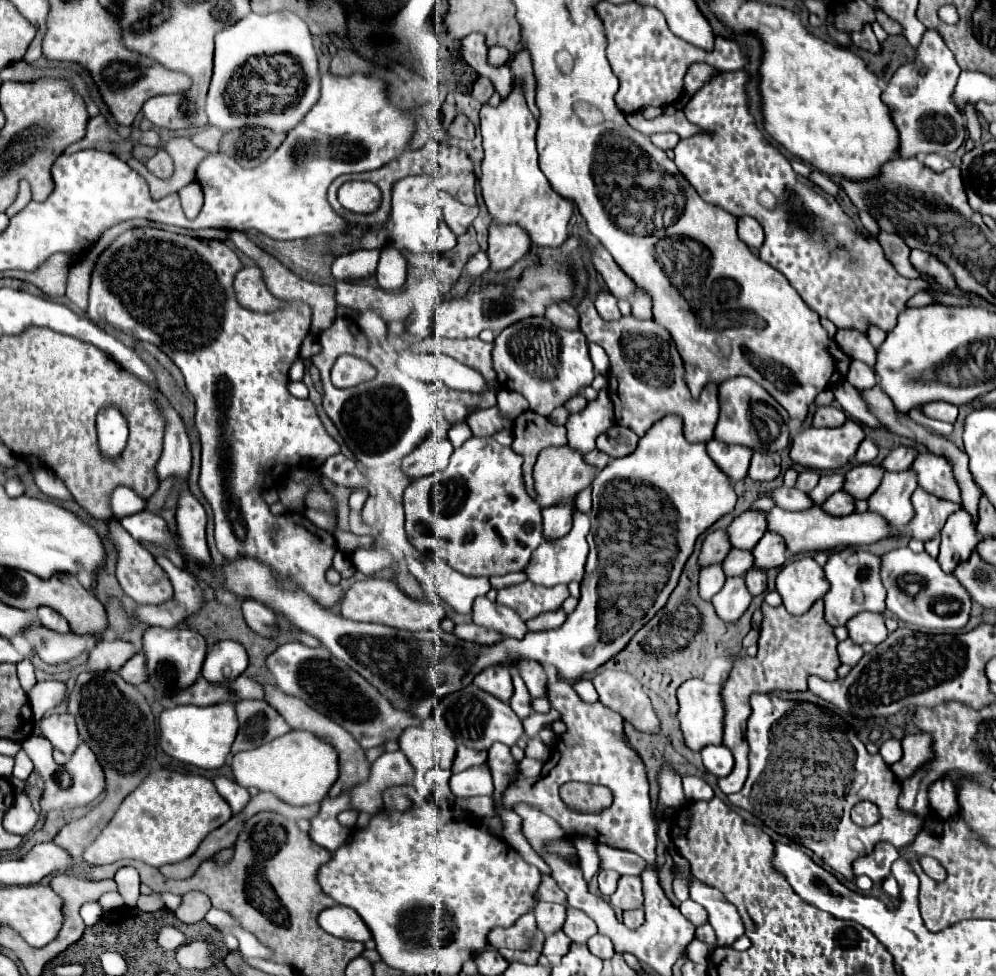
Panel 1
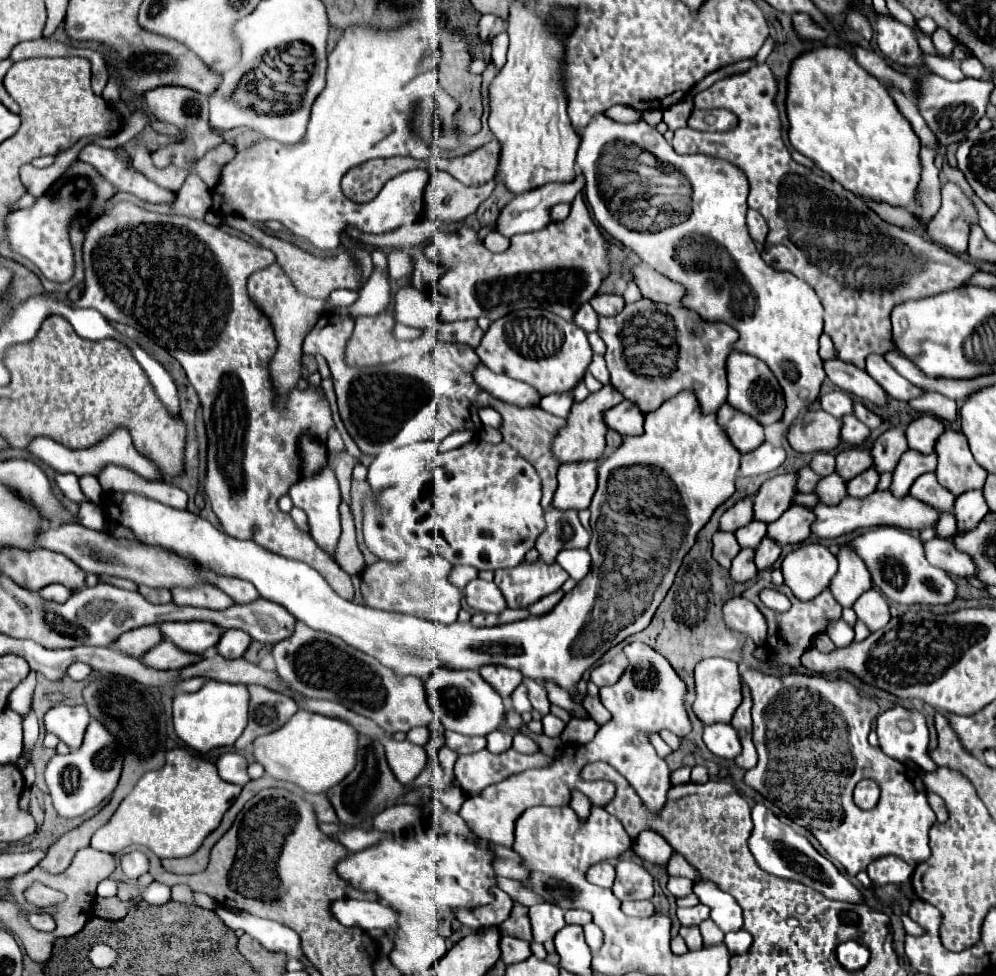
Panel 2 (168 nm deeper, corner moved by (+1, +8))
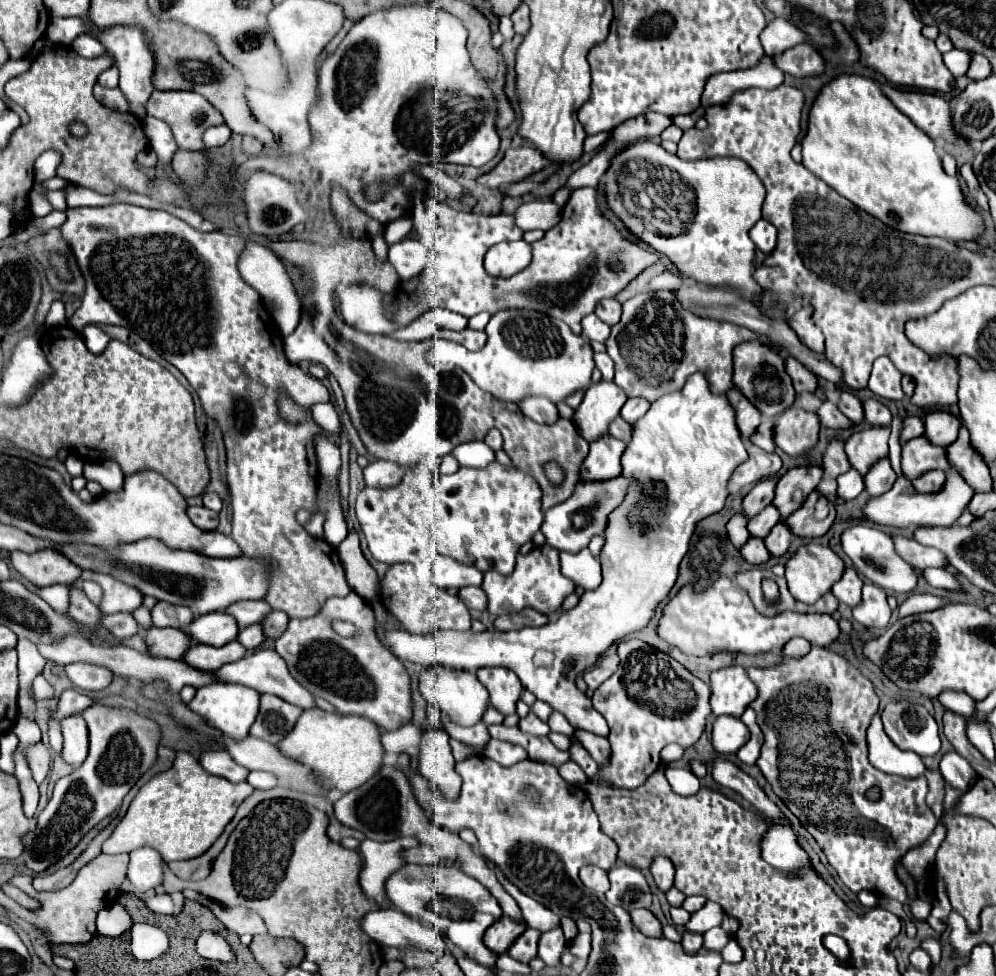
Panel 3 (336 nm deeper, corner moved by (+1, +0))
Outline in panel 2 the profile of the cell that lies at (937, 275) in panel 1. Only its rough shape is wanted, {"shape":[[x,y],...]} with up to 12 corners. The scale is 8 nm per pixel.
{"shape":[[945,183],[939,213],[927,233],[961,255],[971,225],[979,223],[973,199]]}

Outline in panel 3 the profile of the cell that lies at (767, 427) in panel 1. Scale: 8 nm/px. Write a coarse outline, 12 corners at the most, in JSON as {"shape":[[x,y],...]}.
{"shape":[[733,351],[733,385],[767,419],[795,401],[783,357]]}

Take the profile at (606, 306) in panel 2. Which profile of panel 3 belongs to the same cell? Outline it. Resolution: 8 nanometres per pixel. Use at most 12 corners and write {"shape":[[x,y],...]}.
{"shape":[[601,299],[595,315],[607,325],[621,319],[621,303]]}

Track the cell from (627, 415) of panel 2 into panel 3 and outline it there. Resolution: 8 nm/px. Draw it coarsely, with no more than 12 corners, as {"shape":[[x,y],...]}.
{"shape":[[627,399],[619,417],[635,425],[651,403],[645,399]]}

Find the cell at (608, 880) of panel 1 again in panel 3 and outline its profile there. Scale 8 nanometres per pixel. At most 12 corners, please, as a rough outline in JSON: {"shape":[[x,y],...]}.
{"shape":[[583,867],[579,877],[595,893],[609,891],[607,871]]}

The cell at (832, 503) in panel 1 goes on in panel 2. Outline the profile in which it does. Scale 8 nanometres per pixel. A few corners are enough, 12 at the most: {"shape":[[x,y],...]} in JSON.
{"shape":[[873,467],[849,481],[847,495],[861,499],[877,489]]}

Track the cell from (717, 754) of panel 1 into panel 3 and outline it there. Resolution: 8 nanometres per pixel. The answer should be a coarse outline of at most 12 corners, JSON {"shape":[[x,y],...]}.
{"shape":[[717,717],[711,745],[717,755],[737,753],[749,729],[733,717]]}

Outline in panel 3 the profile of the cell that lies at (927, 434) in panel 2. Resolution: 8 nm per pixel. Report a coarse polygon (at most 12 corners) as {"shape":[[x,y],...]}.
{"shape":[[929,411],[923,435],[937,447],[953,443],[961,423],[949,411]]}

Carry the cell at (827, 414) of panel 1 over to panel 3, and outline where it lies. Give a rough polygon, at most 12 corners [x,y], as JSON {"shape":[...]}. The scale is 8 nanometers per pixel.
{"shape":[[853,393],[839,395],[837,409],[855,425],[863,421],[863,405]]}

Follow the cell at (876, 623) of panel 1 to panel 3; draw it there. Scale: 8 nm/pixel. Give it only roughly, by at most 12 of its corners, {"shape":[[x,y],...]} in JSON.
{"shape":[[865,585],[853,619],[883,629],[891,609],[881,587]]}

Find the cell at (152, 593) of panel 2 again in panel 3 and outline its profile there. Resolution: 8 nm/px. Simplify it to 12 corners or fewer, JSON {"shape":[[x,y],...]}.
{"shape":[[157,603],[153,627],[185,629],[193,621],[189,607]]}

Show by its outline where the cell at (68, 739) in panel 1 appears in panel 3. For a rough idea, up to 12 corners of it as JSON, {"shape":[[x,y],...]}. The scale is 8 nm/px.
{"shape":[[79,713],[61,721],[61,757],[79,767],[87,757],[87,723]]}

